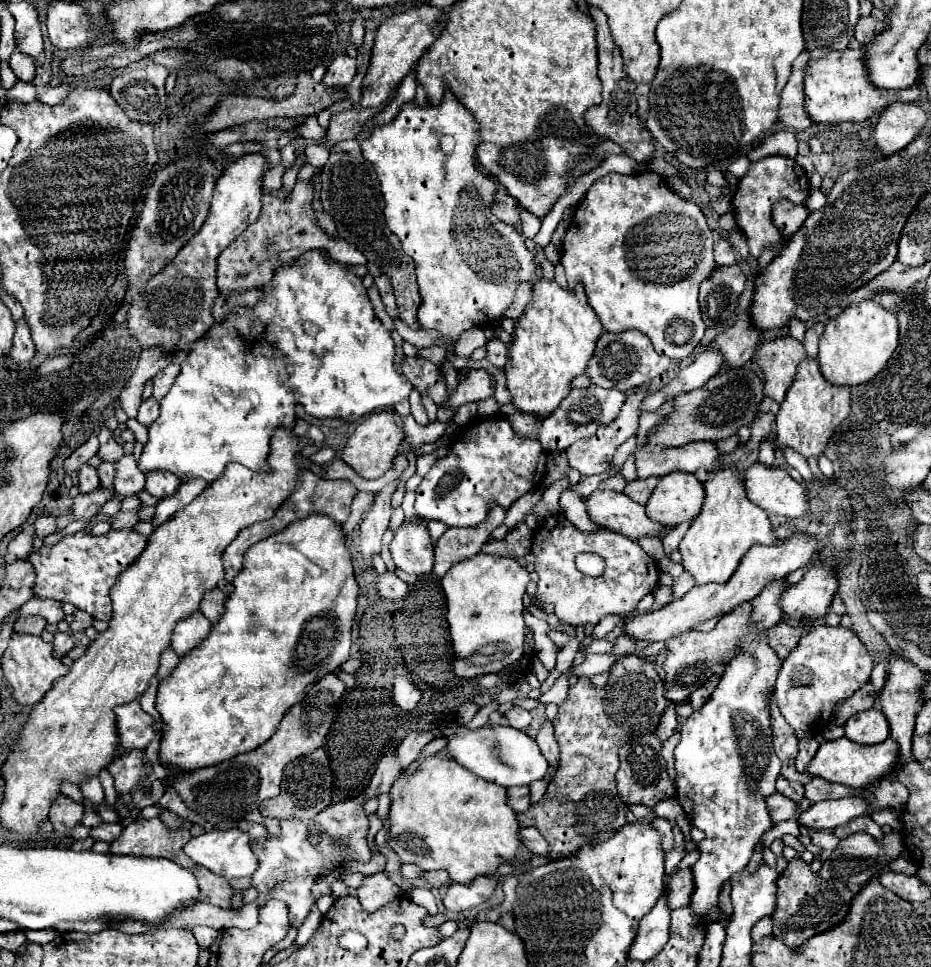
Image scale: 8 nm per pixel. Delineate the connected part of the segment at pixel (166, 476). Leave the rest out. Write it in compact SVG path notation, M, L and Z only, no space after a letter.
M152 470L146 476L146 492L150 492L156 498L172 496L180 486L180 478L168 470Z

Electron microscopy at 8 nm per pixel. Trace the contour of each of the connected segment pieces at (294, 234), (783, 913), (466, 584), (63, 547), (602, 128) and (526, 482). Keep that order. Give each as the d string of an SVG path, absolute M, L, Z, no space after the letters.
M297 180L290 198L278 198L272 194L266 194L262 198L262 212L258 216L258 220L248 226L220 256L218 256L218 290L222 292L222 296L228 296L232 290L244 292L244 290L252 290L258 286L264 286L272 274L274 268L278 268L280 264L288 264L294 258L298 258L302 252L308 250L324 250L330 258L348 264L348 266L356 266L356 264L366 264L364 254L348 240L344 238L332 238L328 236L318 220L316 220L316 212L312 208L312 200L316 196L316 186L314 180Z
M792 858L788 870L778 878L778 904L776 912L772 914L774 922L772 934L786 946L798 948L812 936L838 926L846 918L852 898L854 894L848 890L844 882L840 882L840 886L828 884L810 870L810 864L806 864L800 858Z
M476 554L476 558L468 558L452 566L452 570L444 574L440 582L446 596L446 620L450 628L450 640L456 652L456 676L476 678L490 672L500 672L524 654L526 624L522 618L522 598L530 582L530 572L522 564L518 564L514 558Z
M110 530L108 534L94 536L90 533L64 537L56 546L34 548L28 560L36 568L34 594L38 598L52 598L58 602L72 602L76 608L88 612L96 620L108 622L112 618L110 588L118 576L144 552L148 538L136 530Z
M590 8L590 14L596 22L596 40L598 40L598 76L602 80L602 102L598 106L592 106L586 114L586 126L592 128L594 134L598 134L604 140L612 140L616 142L624 154L632 156L638 162L648 162L652 158L652 152L644 150L646 144L654 144L650 132L644 128L644 124L638 120L636 116L636 84L622 74L622 56L618 46L614 44L612 36L610 36L610 28L608 28L608 16L604 12L600 12L598 8Z
M484 418L472 424L452 444L452 450L436 460L416 488L414 510L424 520L440 520L446 526L478 526L488 516L492 502L508 510L522 494L534 490L546 474L546 452L534 438L520 438L506 418Z

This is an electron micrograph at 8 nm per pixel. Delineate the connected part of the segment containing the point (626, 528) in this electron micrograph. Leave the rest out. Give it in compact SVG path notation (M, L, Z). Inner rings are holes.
M596 490L584 500L584 504L598 526L624 534L632 540L638 540L644 536L654 538L666 530L666 526L646 516L646 510L642 504L634 502L622 492Z

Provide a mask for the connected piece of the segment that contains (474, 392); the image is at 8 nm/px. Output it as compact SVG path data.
M470 370L466 376L458 374L458 386L446 396L444 406L458 408L466 402L478 402L494 394L492 376L486 370Z

